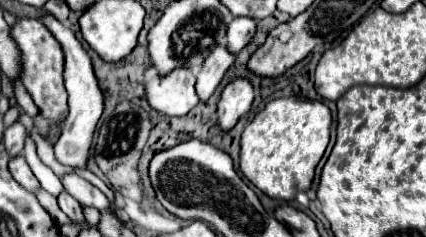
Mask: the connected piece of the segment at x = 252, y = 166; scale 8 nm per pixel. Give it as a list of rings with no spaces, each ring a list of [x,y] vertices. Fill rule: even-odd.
[[[278,98],[266,104],[262,112],[254,116],[254,120],[242,132],[242,156],[240,170],[242,174],[266,196],[278,200],[292,200],[296,192],[306,192],[314,178],[314,168],[326,152],[330,142],[330,110],[320,100],[304,100],[304,98]]]

